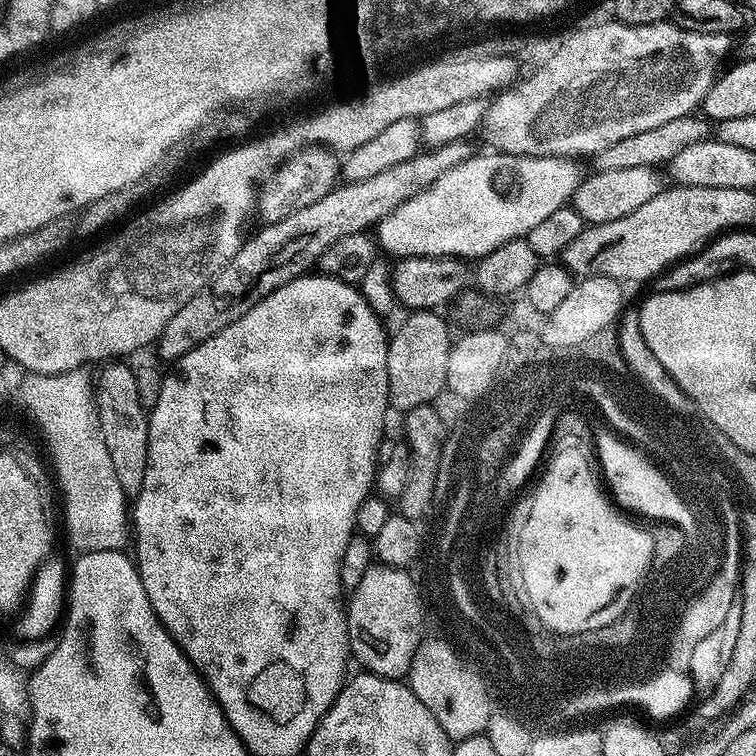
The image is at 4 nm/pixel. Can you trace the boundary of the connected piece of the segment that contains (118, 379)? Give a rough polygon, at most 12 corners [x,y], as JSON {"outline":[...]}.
{"outline":[[124,362],[94,390],[102,438],[125,497],[142,490],[148,412]]}

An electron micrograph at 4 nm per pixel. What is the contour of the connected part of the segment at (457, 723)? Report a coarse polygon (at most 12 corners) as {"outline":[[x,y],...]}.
{"outline":[[436,638],[406,677],[455,742],[485,731],[484,687]]}

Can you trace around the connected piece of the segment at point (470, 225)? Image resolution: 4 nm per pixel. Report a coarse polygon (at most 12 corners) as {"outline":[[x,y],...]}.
{"outline":[[469,155],[374,232],[475,262],[571,201],[572,158]]}

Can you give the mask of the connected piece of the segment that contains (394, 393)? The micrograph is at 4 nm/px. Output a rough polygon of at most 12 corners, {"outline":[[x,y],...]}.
{"outline":[[416,310],[386,354],[393,409],[432,404],[448,386],[454,336]]}

